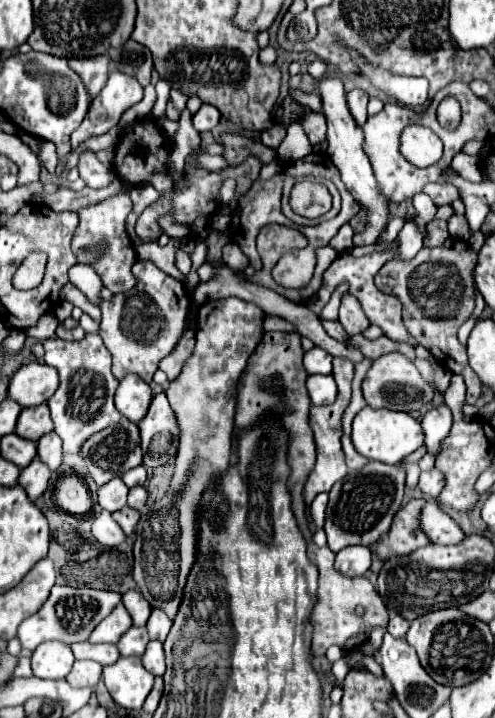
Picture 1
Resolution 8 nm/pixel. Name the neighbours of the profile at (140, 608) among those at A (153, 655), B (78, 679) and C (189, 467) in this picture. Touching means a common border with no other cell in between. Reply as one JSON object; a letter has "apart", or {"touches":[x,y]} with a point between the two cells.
{"A":"apart","B":"apart","C":{"touches":[144,597]}}

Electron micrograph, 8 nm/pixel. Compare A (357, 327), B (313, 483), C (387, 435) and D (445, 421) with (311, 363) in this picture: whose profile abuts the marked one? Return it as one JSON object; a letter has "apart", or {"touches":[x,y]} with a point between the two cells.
{"A":"apart","B":{"touches":[332,365]},"C":"apart","D":"apart"}

